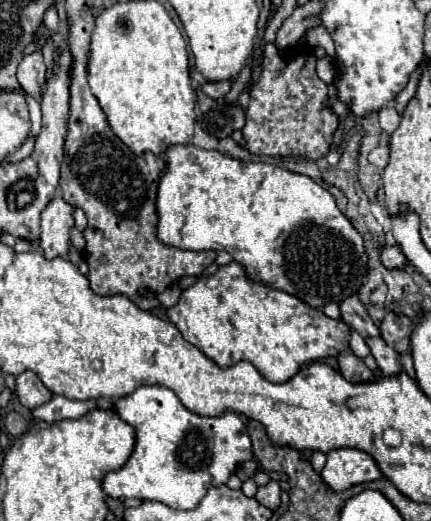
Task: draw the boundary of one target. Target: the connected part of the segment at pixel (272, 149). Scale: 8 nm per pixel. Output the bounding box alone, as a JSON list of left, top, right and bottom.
[243,43,339,161]

